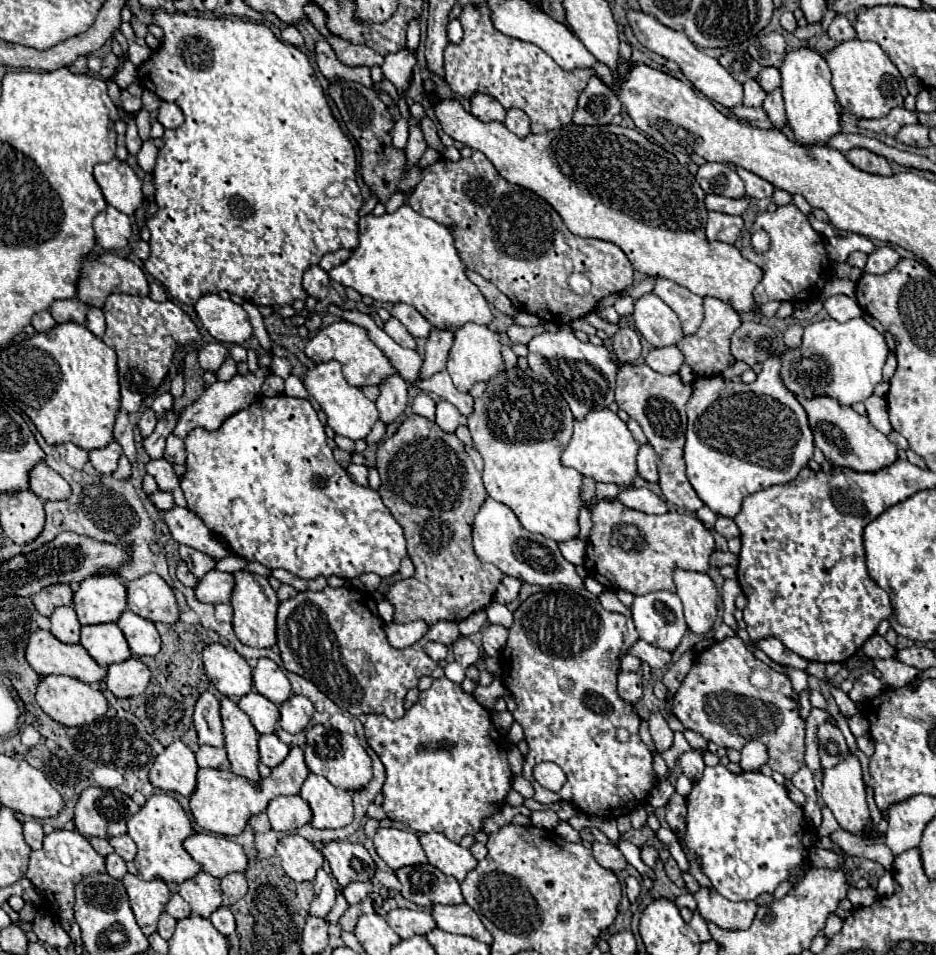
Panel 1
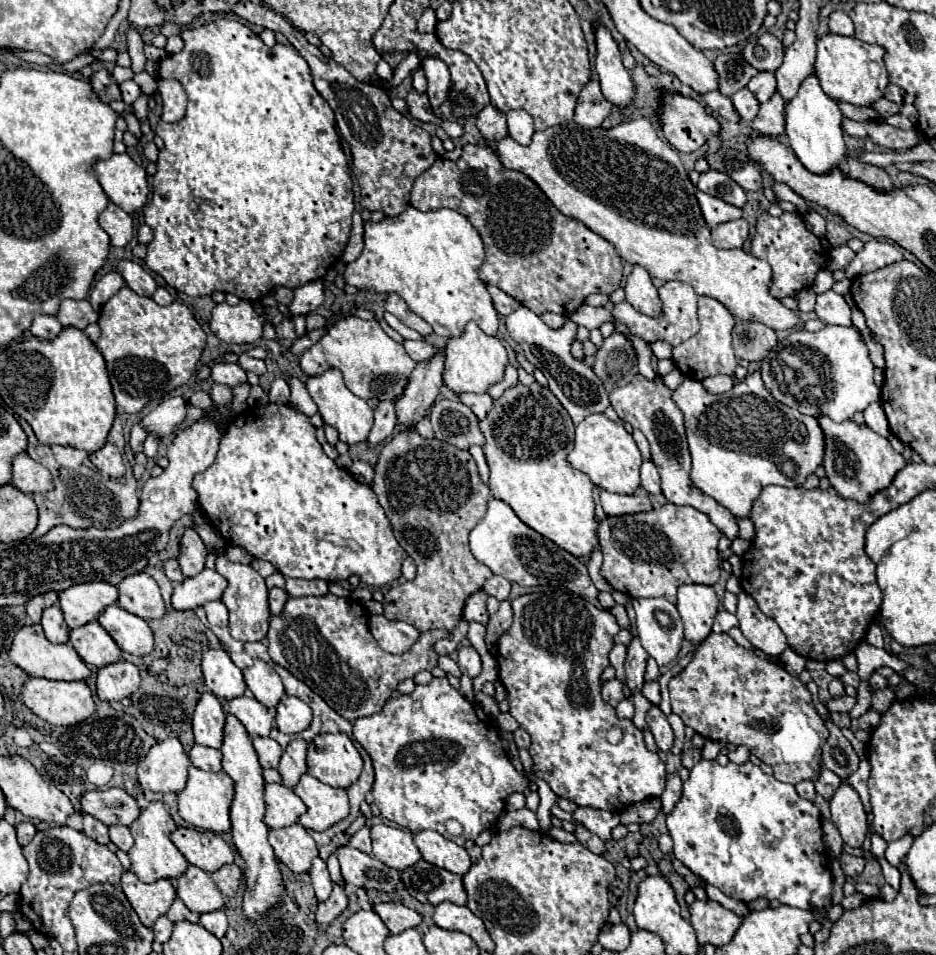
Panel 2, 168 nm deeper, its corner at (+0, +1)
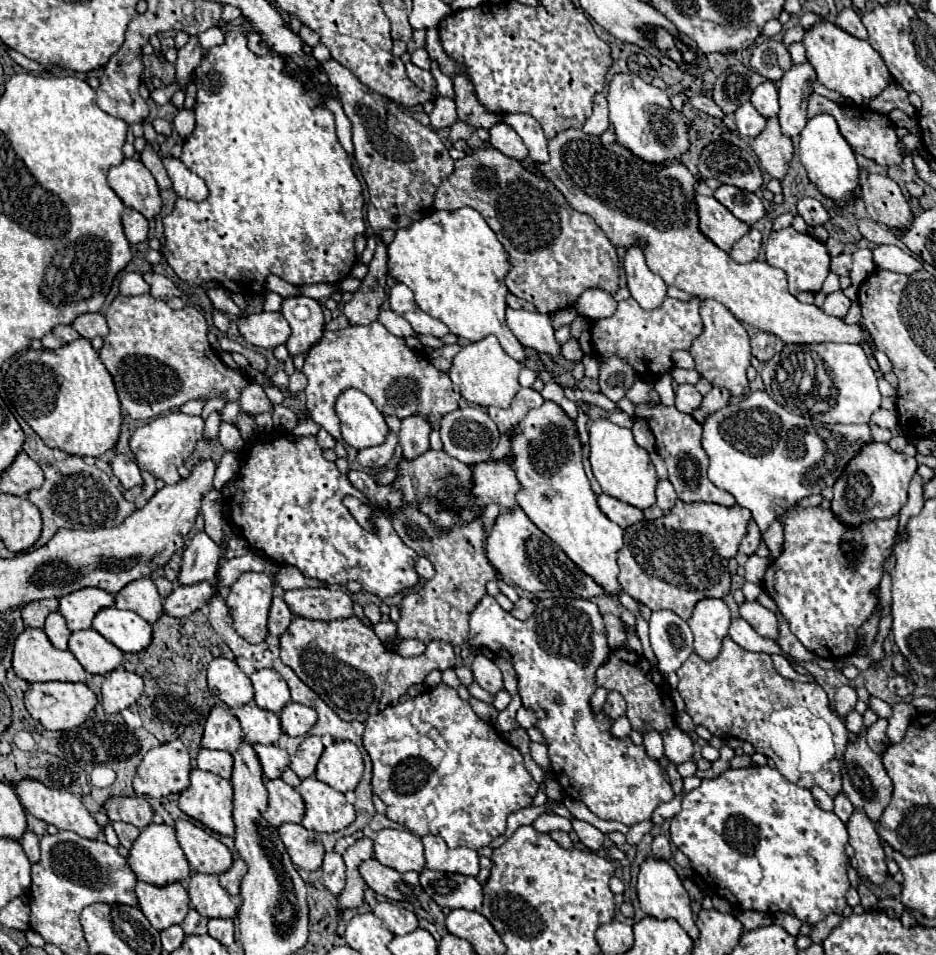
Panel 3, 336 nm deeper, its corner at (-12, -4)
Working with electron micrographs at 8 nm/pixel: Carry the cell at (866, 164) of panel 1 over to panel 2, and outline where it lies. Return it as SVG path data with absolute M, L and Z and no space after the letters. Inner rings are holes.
M850 156L846 160L846 170L848 170L850 178L864 182L864 184L876 188L878 192L894 190L894 184L892 184L890 176L882 168L876 168L876 166L870 166L870 164L862 164L862 162L858 162L856 156Z

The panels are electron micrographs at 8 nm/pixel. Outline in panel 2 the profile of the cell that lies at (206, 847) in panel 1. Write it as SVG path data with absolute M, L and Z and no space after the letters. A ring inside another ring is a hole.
M180 826L170 834L170 840L192 866L198 866L210 874L220 870L224 864L232 864L236 856L230 844L226 844L216 832L208 830Z

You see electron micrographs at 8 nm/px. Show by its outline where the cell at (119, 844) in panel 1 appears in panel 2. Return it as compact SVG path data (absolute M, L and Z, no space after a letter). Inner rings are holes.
M116 824L116 826L110 826L108 832L110 832L110 840L112 840L120 850L128 852L128 850L132 848L134 840L132 840L132 834L130 834L128 826L120 826L120 824Z

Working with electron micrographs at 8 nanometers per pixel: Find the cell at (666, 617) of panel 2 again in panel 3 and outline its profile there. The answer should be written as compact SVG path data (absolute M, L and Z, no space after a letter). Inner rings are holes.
M660 609L650 617L650 643L658 659L658 671L666 677L690 657L694 635L688 623L674 611Z

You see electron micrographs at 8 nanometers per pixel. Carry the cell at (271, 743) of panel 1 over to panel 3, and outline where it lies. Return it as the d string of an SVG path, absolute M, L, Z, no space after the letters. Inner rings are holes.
M254 745L254 751L262 763L262 771L266 779L278 779L290 763L288 751L280 749L278 745Z

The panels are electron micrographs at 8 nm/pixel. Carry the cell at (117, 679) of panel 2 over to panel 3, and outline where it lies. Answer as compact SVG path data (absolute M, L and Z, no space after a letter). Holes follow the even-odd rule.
M118 667L110 671L102 683L102 703L108 713L120 713L122 709L134 705L144 691L144 681L140 675Z

